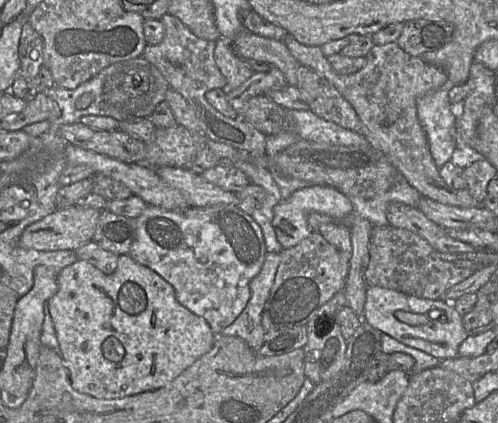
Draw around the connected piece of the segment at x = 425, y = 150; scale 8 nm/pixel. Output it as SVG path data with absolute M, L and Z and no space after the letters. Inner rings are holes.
M290 35L283 41L301 65L326 78L350 102L362 122L365 139L380 150L423 197L457 207L482 206L467 189L455 190L443 181L417 116L417 99L443 86L448 79L444 70L426 63L421 57L408 54L396 41L374 45L367 54L367 62L362 69L342 75L332 68L319 46L301 44Z

